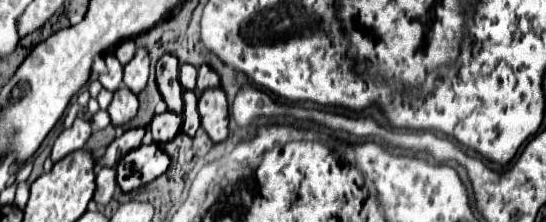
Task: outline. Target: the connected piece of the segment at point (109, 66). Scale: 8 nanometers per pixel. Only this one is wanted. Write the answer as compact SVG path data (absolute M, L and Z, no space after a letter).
M112 53L106 55L106 71L100 75L98 81L104 85L104 89L108 89L112 93L120 89L120 85L122 85L122 65Z

